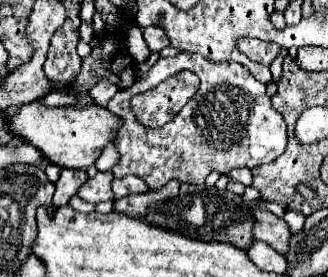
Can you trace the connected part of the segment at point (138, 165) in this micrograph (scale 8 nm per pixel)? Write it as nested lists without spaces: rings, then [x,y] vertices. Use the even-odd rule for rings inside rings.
[[[177,53],[173,57],[161,57],[153,65],[153,71],[161,69],[193,71],[201,79],[199,91],[167,125],[155,129],[155,137],[145,137],[147,129],[135,123],[129,109],[133,89],[119,91],[109,101],[109,113],[119,117],[123,123],[113,141],[121,153],[119,163],[113,167],[115,177],[135,175],[153,191],[173,179],[189,185],[201,185],[211,171],[229,173],[237,167],[253,169],[283,155],[287,145],[287,125],[273,109],[271,99],[265,93],[265,85],[259,83],[243,65],[235,61],[213,63],[201,53]],[[221,149],[225,149],[225,155],[219,155]]]

